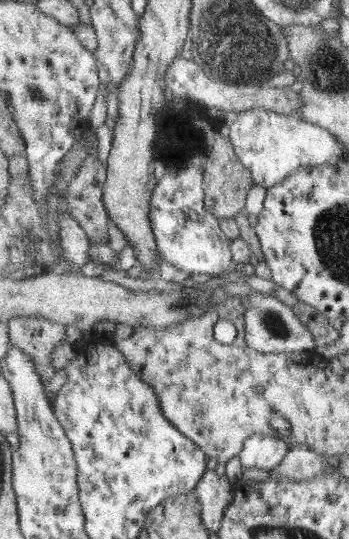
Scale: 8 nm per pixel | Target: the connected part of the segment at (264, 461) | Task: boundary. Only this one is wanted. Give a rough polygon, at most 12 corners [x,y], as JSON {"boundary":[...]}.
{"boundary":[[275,434],[250,436],[240,454],[244,467],[272,470],[289,454]]}

